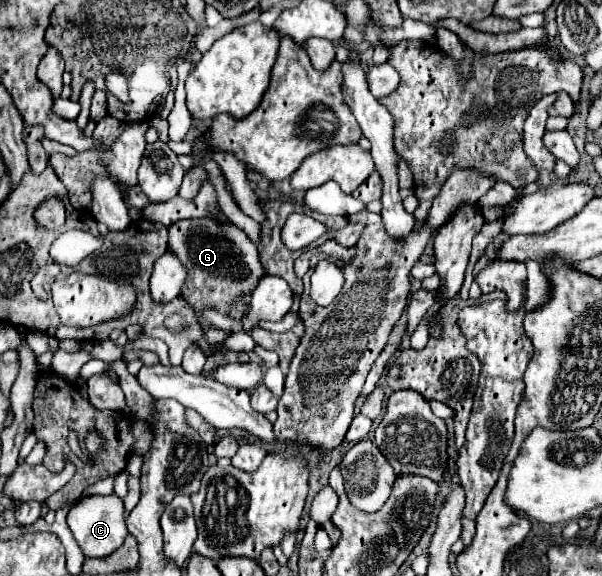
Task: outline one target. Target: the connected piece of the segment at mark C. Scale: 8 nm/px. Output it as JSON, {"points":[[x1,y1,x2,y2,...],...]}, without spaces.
{"points":[[87,495,81,497,67,515,69,529,73,531,85,557,107,557,119,549,129,535,127,523,123,517,123,501,117,495]]}

